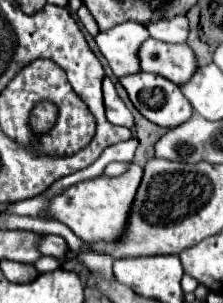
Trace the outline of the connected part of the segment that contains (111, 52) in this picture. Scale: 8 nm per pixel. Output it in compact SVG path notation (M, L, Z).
M122 22L106 32L94 36L98 50L108 60L114 76L128 76L138 72L138 46L148 38L146 26L138 22Z

